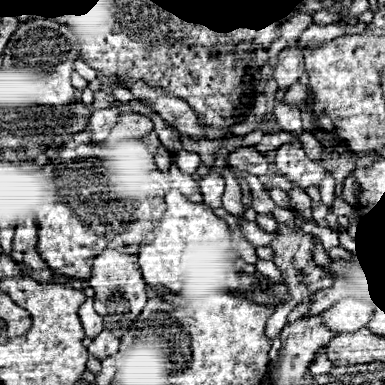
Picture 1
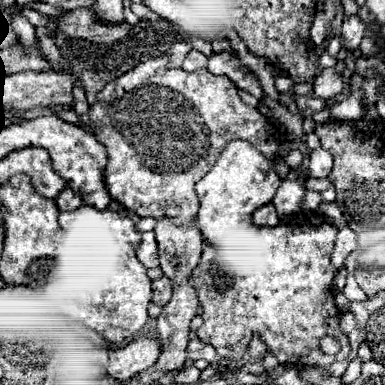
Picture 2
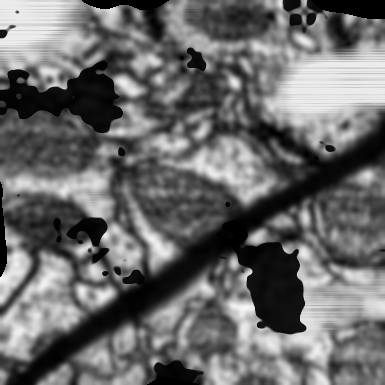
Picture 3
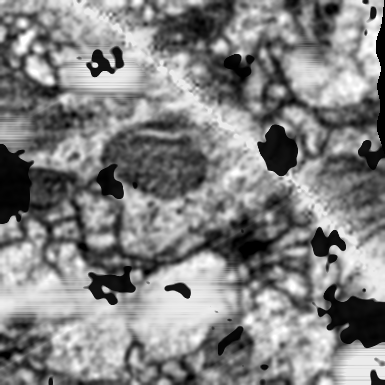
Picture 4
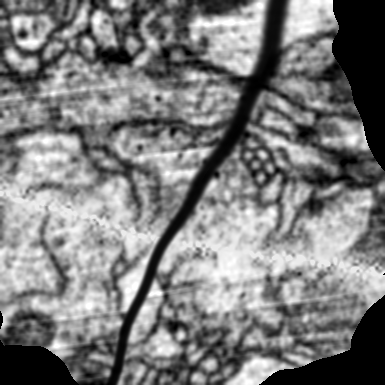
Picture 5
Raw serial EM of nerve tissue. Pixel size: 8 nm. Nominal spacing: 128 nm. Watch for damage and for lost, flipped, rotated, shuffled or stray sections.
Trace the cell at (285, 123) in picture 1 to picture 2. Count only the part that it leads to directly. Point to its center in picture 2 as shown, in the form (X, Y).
(353, 31)

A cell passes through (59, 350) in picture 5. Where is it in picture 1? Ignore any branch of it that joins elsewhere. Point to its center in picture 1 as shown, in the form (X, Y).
(51, 359)

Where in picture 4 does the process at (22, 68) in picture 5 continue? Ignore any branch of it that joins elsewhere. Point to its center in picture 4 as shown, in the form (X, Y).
(36, 67)

